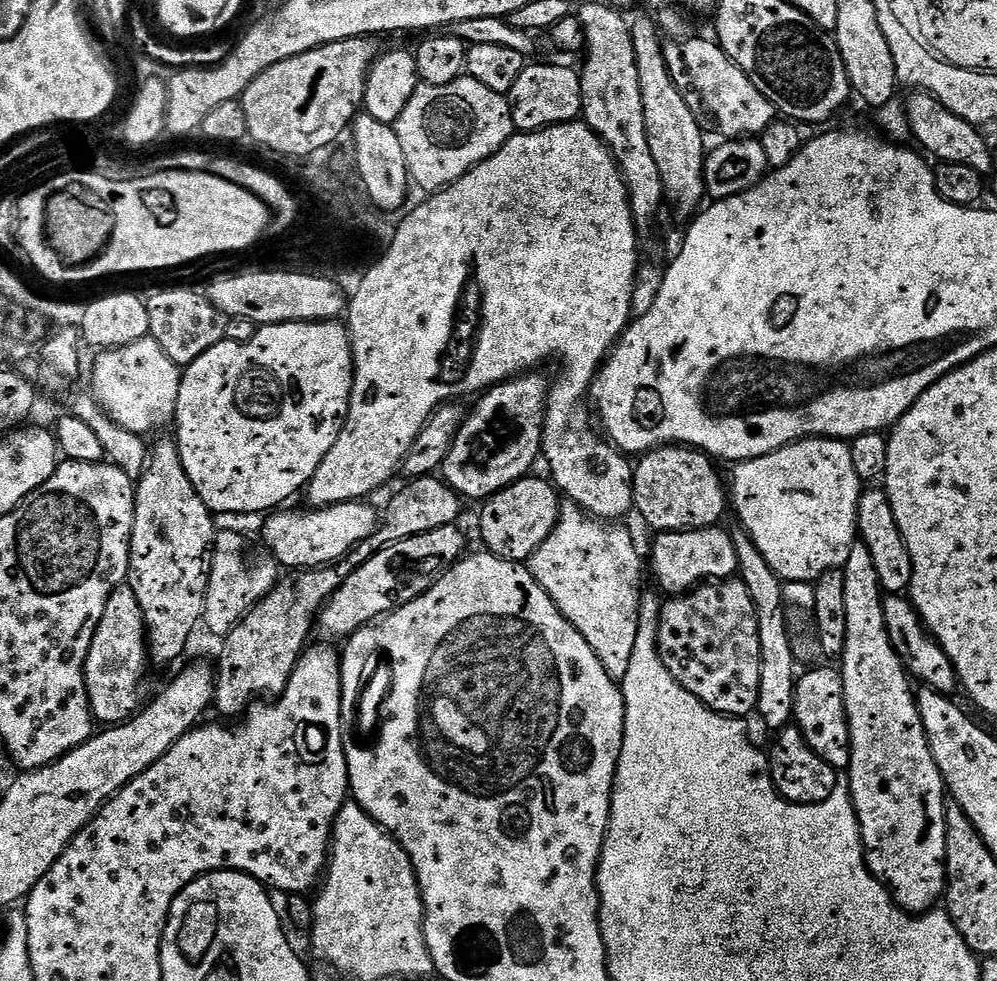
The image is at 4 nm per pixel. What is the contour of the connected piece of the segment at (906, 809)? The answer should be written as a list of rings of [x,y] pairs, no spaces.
[[[863,542],[852,545],[850,558],[846,558],[842,569],[846,578],[846,638],[844,639],[844,652],[838,661],[838,671],[842,678],[844,687],[844,701],[846,702],[846,718],[848,719],[848,729],[850,730],[850,762],[846,769],[846,779],[848,791],[852,794],[852,805],[856,811],[856,817],[860,823],[860,837],[864,843],[864,861],[867,862],[872,877],[879,880],[892,895],[892,901],[897,904],[903,912],[913,914],[923,914],[931,912],[941,903],[946,887],[946,789],[944,779],[934,762],[934,754],[930,754],[930,746],[926,738],[926,730],[922,726],[920,711],[916,705],[913,685],[910,677],[904,671],[904,663],[898,658],[894,646],[890,642],[890,634],[886,634],[886,618],[884,617],[884,598],[885,593],[880,587],[878,570],[874,570],[874,558],[870,558],[870,550]]]

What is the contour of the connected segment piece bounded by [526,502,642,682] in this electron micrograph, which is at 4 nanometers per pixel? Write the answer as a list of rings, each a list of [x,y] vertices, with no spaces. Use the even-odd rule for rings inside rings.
[[[568,502],[560,509],[560,517],[546,542],[526,561],[532,577],[546,590],[546,594],[558,606],[558,610],[586,638],[586,642],[598,654],[602,666],[612,679],[623,681],[630,666],[630,654],[634,651],[634,638],[638,635],[638,610],[640,609],[640,552],[632,536],[619,523],[597,520],[583,508]]]

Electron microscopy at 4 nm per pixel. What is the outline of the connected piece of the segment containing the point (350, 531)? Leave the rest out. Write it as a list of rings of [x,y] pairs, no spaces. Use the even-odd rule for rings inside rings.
[[[348,501],[346,503],[338,503],[338,504],[331,504],[330,506],[326,506],[325,508],[314,508],[309,507],[307,509],[308,512],[284,512],[288,510],[276,510],[271,513],[267,517],[268,520],[264,524],[264,544],[267,549],[267,551],[270,553],[270,555],[273,556],[274,559],[276,559],[277,565],[281,569],[284,570],[299,570],[302,568],[324,568],[327,564],[338,564],[340,562],[340,559],[344,557],[344,555],[351,550],[354,546],[358,546],[363,540],[373,535],[373,533],[376,532],[376,529],[379,527],[380,524],[380,516],[378,512],[375,512],[375,510],[368,505],[367,501]]]

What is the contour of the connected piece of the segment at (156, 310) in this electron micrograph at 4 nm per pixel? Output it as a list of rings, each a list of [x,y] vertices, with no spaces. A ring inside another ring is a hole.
[[[164,288],[152,297],[149,295],[146,303],[150,314],[150,334],[154,342],[158,342],[158,346],[166,350],[166,358],[170,358],[170,362],[175,364],[187,366],[194,363],[202,358],[202,354],[206,354],[206,350],[210,350],[210,346],[218,346],[228,335],[229,316],[218,310],[203,291],[195,292],[192,288]]]

